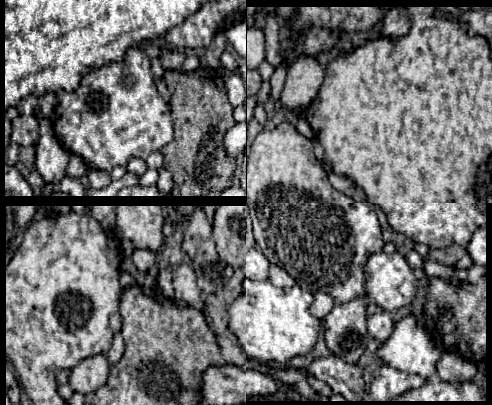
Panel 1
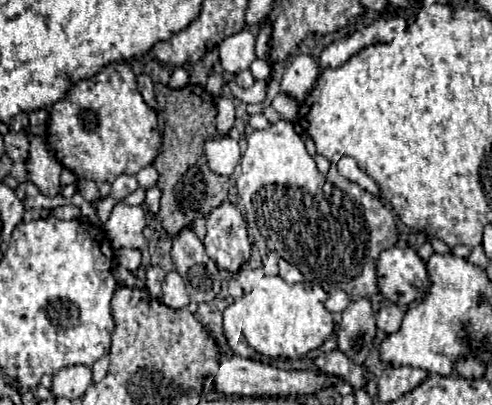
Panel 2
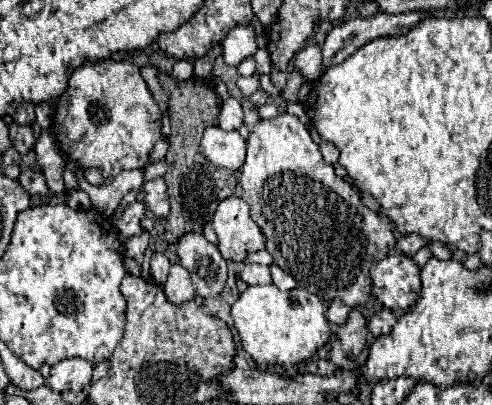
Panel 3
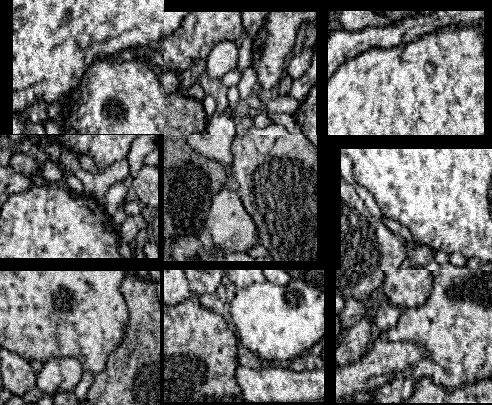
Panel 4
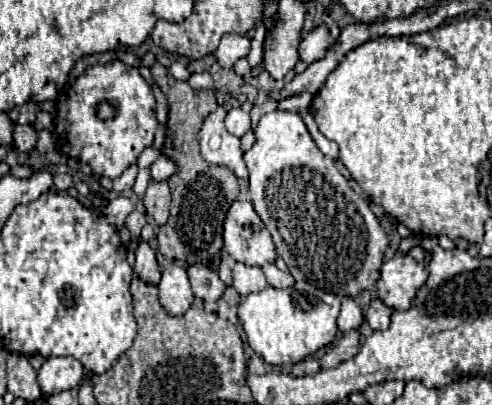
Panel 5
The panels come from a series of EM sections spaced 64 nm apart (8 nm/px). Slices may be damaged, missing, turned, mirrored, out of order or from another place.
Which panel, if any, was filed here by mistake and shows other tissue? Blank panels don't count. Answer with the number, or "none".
none

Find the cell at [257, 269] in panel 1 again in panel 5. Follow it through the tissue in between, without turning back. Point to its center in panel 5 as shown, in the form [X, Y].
[247, 279]

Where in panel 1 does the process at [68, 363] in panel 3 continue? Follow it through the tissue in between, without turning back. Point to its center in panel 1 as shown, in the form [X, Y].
[90, 375]

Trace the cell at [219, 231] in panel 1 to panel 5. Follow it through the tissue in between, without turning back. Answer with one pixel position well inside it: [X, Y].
[246, 240]

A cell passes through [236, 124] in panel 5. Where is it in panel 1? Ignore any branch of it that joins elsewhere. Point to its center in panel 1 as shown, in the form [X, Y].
[236, 89]

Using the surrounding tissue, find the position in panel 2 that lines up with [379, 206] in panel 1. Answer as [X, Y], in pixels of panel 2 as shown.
[390, 203]

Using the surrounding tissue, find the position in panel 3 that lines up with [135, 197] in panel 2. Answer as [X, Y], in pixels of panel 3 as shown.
[140, 189]

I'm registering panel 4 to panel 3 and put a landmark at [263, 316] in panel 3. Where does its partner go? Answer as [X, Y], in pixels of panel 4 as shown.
[258, 312]

